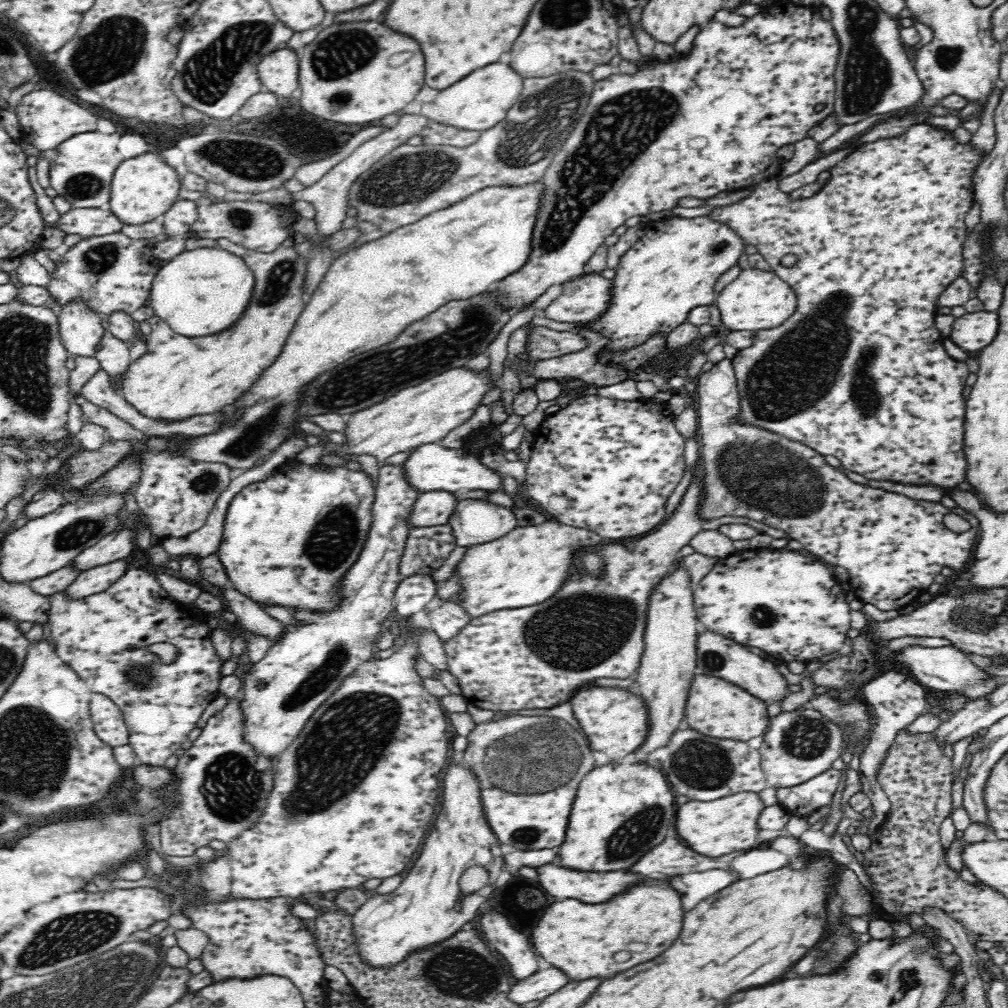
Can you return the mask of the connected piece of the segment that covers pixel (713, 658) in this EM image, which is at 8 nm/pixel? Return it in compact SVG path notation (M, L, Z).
M710 629L698 634L696 646L697 664L698 670L700 670L698 674L724 678L724 680L748 690L750 694L754 694L754 696L761 698L766 703L782 700L788 694L789 682L787 682L787 676L782 677L775 664L754 654L748 647Z

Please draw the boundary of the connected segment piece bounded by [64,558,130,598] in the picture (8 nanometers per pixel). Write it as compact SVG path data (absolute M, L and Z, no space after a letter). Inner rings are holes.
M126 558L94 566L90 570L82 571L64 591L72 598L84 598L102 592L122 578L128 569L130 569L129 562Z

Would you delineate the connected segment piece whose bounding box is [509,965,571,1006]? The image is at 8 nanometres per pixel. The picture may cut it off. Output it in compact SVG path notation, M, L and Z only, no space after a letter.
M550 966L549 968L538 969L528 978L519 980L517 984L511 986L509 999L518 1005L524 1006L532 1000L542 1000L554 991L560 990L571 978L559 968Z

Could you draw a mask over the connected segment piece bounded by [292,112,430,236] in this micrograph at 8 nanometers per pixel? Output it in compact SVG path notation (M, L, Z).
M402 112L396 126L383 130L374 138L365 141L358 146L347 158L336 164L327 174L325 174L316 184L310 188L304 188L300 192L293 192L292 198L295 201L306 201L314 205L315 216L314 222L317 224L321 236L330 236L331 233L340 230L342 222L346 218L348 212L348 194L352 187L352 182L374 166L382 157L392 152L397 146L408 143L410 138L421 134L421 132L428 126L430 122L427 116L422 114L408 114Z

